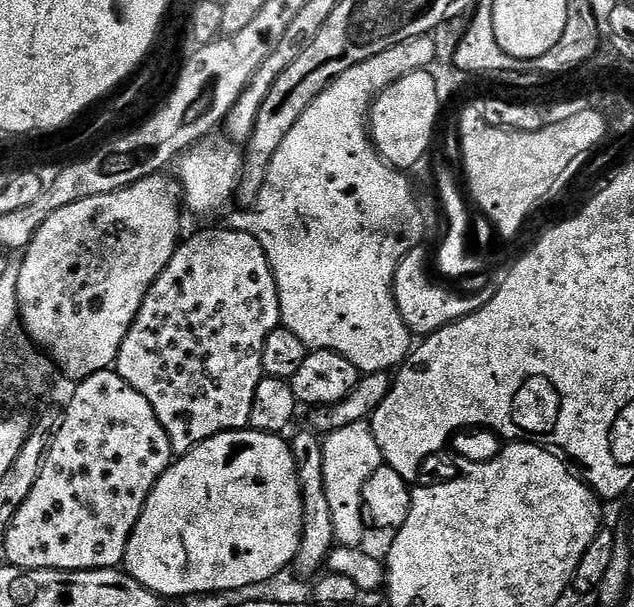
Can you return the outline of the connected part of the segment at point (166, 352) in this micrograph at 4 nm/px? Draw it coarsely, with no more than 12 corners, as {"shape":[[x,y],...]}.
{"shape":[[245,229],[180,242],[114,370],[188,455],[250,424],[281,323]]}

